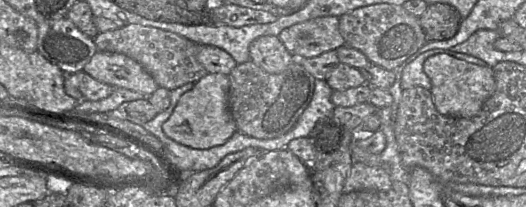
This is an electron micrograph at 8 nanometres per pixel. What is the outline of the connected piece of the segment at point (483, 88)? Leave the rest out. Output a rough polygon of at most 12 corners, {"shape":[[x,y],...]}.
{"shape":[[447,54],[425,60],[434,106],[473,117],[495,92],[493,70]]}

